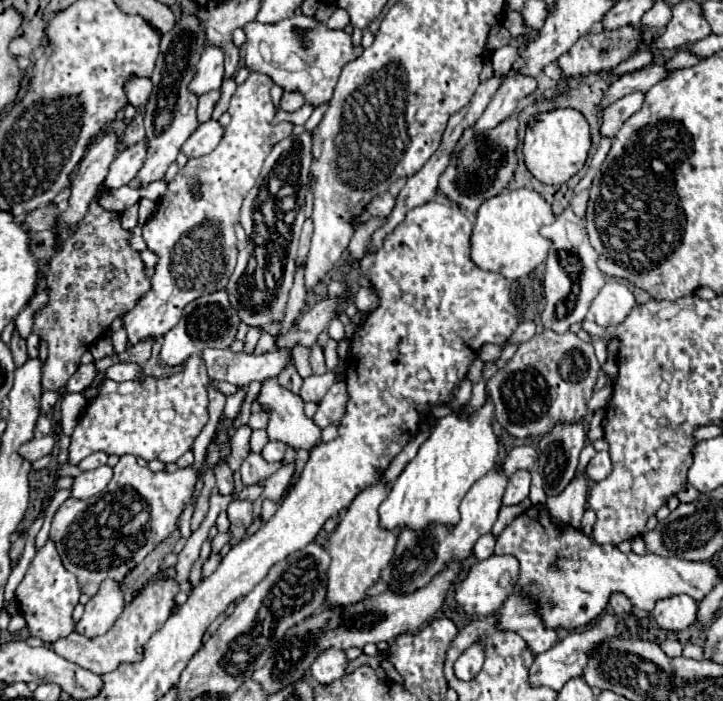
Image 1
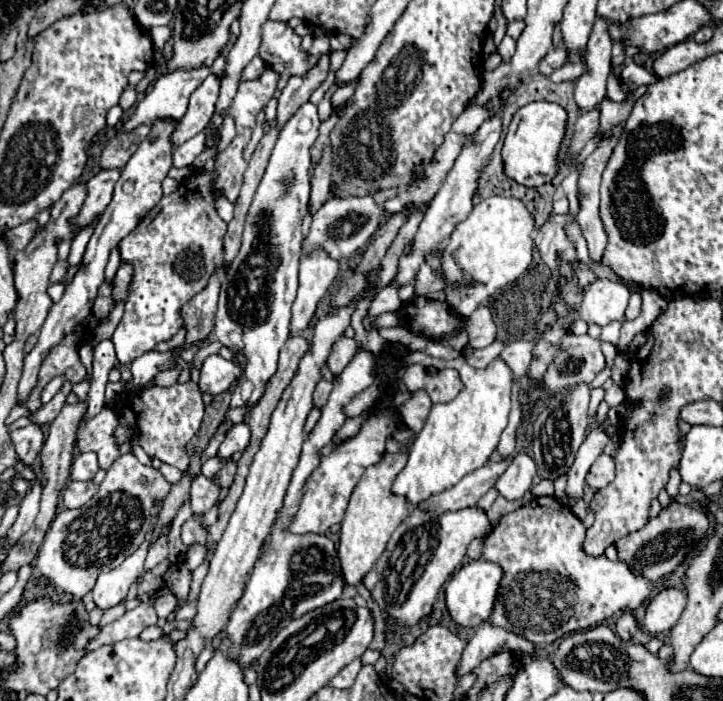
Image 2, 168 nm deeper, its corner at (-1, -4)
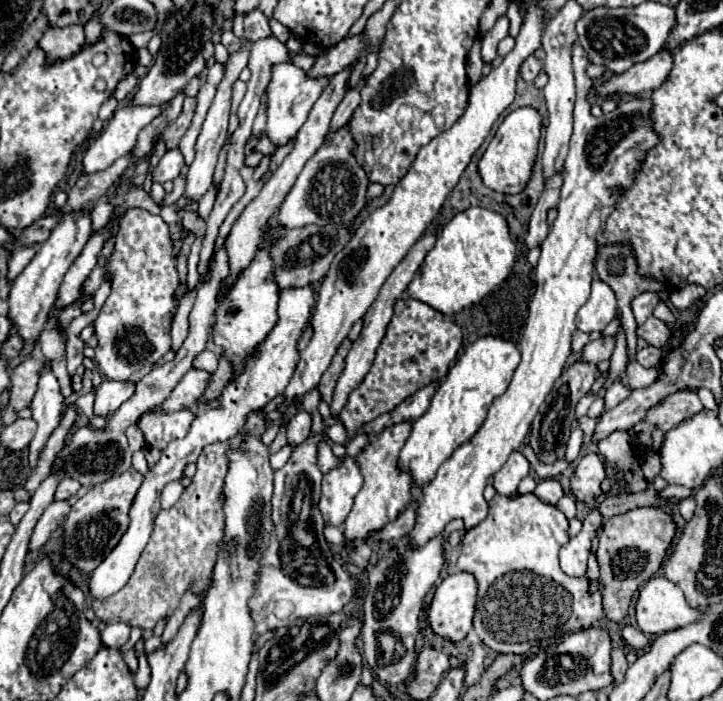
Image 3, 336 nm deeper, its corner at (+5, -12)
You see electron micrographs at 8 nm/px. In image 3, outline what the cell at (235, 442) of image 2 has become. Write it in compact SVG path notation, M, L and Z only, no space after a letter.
M237 434L225 442L204 448L196 462L198 470L192 484L184 488L182 498L170 510L162 510L156 516L150 542L144 548L128 584L108 600L94 600L92 608L100 620L108 624L122 620L130 626L154 628L162 616L170 616L176 610L180 596L188 586L194 588L194 594L206 586L218 556L218 542L224 538L220 492L224 488L224 476L228 474L228 449L237 449L241 441L241 434Z

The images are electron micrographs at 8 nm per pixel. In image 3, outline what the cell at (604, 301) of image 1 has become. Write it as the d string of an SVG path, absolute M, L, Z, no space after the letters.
M594 280L592 282L592 294L590 294L588 302L576 314L576 326L586 334L602 332L604 326L610 320L614 320L614 316L616 316L614 292L602 280Z

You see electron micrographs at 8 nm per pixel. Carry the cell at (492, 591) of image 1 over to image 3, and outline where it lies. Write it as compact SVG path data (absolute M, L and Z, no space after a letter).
M468 572L446 576L432 598L428 620L432 630L452 642L460 642L472 630L476 612L476 578Z

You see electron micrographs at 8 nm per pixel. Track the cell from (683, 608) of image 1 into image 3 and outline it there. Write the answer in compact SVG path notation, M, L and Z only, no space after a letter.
M654 576L640 588L636 604L636 622L644 634L660 636L684 628L700 618L700 612L688 608L682 592L664 576Z

